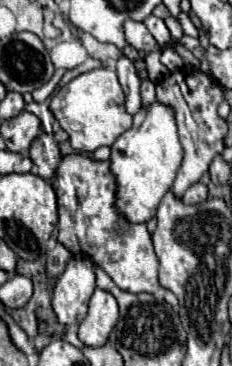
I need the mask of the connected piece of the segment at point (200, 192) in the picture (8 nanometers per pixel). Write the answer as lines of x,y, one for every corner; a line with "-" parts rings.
197,182
193,184
183,196
181,196
181,202
183,204
201,204
203,200
207,200
207,186

